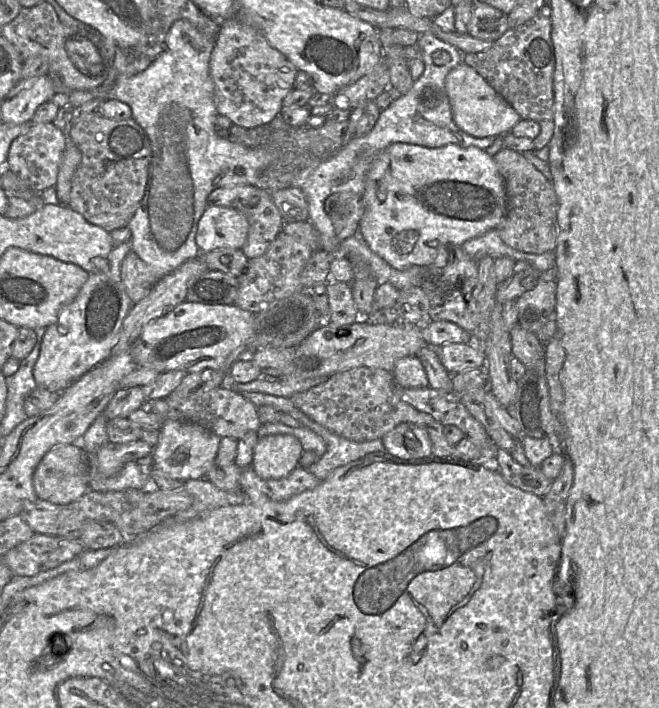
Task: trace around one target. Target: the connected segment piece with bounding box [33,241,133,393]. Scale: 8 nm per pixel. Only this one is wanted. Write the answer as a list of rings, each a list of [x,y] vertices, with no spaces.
[[[129,241],[115,246],[108,255],[108,272],[89,274],[88,280],[83,284],[75,299],[60,310],[58,319],[54,324],[45,328],[40,354],[33,368],[33,377],[37,387],[50,392],[61,393],[110,356],[114,339],[133,305],[126,293],[120,274],[121,262],[130,251]]]

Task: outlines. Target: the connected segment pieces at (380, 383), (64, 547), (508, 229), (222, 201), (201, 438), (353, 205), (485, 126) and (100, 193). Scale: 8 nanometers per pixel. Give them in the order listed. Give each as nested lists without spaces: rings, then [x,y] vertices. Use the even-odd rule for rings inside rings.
[[[359,367],[339,372],[323,384],[294,394],[293,404],[312,420],[329,431],[355,442],[381,439],[400,423],[409,422],[425,428],[432,442],[432,455],[455,458],[454,446],[444,436],[444,427],[430,414],[421,412],[404,402],[399,395],[392,373],[382,368]]]
[[[35,533],[7,551],[3,559],[13,576],[35,576],[72,560],[84,550],[78,539]]]
[[[502,149],[492,156],[503,178],[506,214],[495,229],[502,241],[528,254],[540,255],[556,247],[558,236],[558,199],[552,182],[548,181],[520,152]]]
[[[253,185],[219,188],[208,196],[207,206],[233,208],[245,216],[249,224],[249,230],[247,238],[240,249],[248,259],[263,255],[282,231],[285,223],[273,201],[272,194]]]
[[[167,420],[159,434],[159,442],[152,452],[147,468],[162,471],[171,479],[187,482],[205,478],[215,462],[221,438],[207,429],[190,422]]]
[[[351,192],[330,195],[325,200],[325,211],[331,219],[338,245],[360,230],[364,215],[364,196]]]
[[[459,63],[445,79],[445,88],[452,109],[453,121],[465,133],[477,137],[498,137],[510,133],[522,120],[513,107],[498,94],[473,68]]]
[[[95,111],[69,130],[68,139],[78,147],[82,157],[72,178],[67,206],[107,232],[127,226],[146,190],[151,159],[146,132],[133,119],[111,120]]]

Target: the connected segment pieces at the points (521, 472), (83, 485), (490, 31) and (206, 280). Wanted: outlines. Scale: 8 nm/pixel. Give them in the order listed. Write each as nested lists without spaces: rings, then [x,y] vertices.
[[[500,448],[496,452],[496,469],[510,485],[539,497],[545,496],[553,483],[540,467],[523,466],[513,459],[510,452]]]
[[[79,444],[57,445],[48,451],[33,474],[33,486],[39,500],[67,506],[89,491],[90,458]]]
[[[474,1],[467,32],[474,38],[495,42],[509,28],[508,15],[486,3]]]
[[[207,270],[188,282],[185,301],[206,305],[235,304],[239,280],[218,270]]]

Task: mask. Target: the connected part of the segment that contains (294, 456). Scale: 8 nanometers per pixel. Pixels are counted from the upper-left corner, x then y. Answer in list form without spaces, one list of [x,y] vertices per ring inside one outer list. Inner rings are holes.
[[[267,435],[258,439],[251,466],[262,479],[281,479],[298,467],[303,452],[301,442],[292,435]]]

